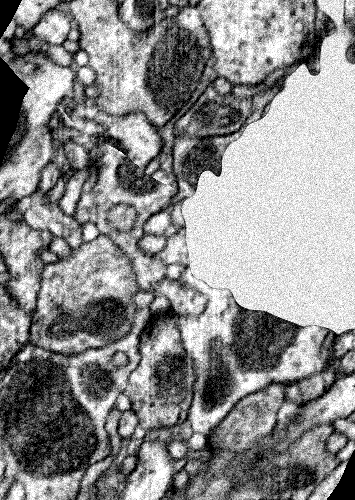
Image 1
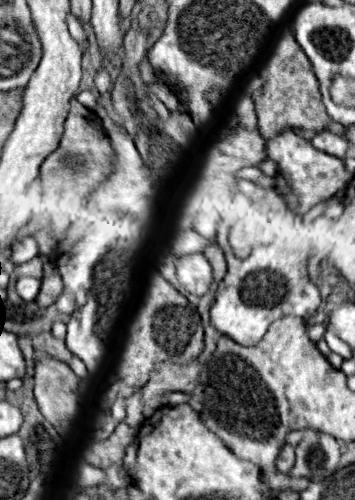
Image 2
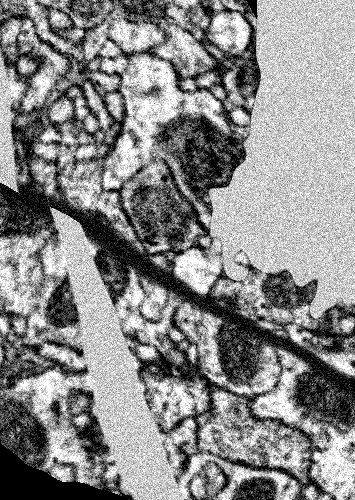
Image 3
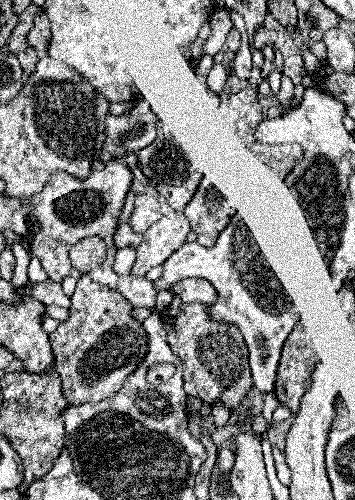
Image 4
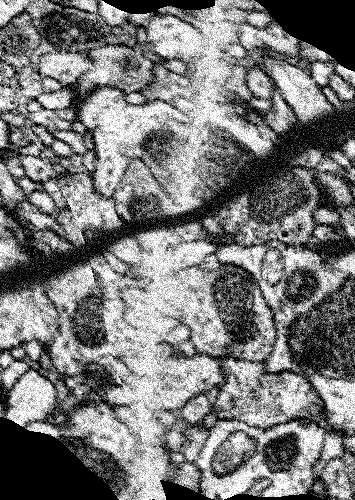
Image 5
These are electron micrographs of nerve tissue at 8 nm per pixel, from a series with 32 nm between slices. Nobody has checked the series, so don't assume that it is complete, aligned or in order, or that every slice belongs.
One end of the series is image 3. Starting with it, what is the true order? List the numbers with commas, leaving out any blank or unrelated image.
3, 2, 5, 4, 1

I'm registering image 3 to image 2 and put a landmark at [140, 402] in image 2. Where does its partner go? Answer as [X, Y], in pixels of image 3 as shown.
[46, 163]

